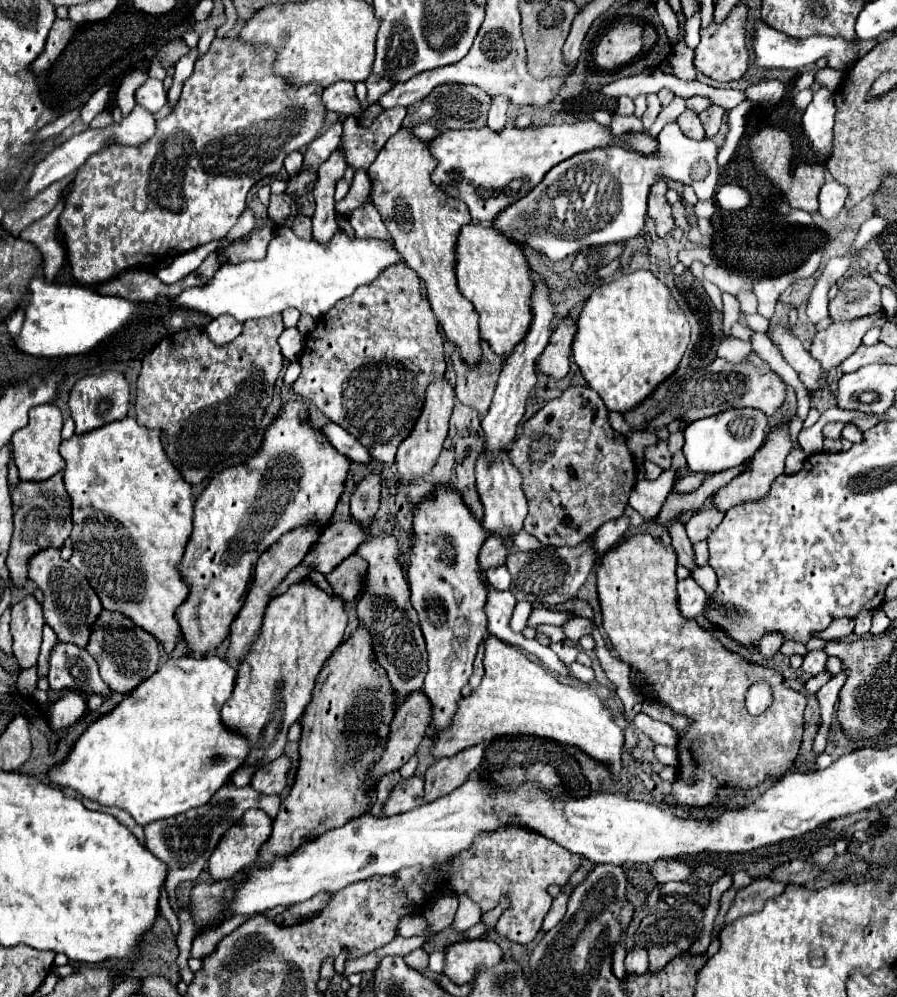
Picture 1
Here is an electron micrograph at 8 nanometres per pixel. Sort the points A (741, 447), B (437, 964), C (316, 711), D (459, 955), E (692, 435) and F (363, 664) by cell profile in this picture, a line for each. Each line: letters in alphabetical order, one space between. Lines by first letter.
A E
B
C F
D

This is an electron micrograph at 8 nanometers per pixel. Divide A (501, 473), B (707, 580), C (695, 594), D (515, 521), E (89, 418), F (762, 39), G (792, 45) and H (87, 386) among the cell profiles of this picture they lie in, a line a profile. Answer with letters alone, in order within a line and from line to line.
A D
B
C
E H
F G

